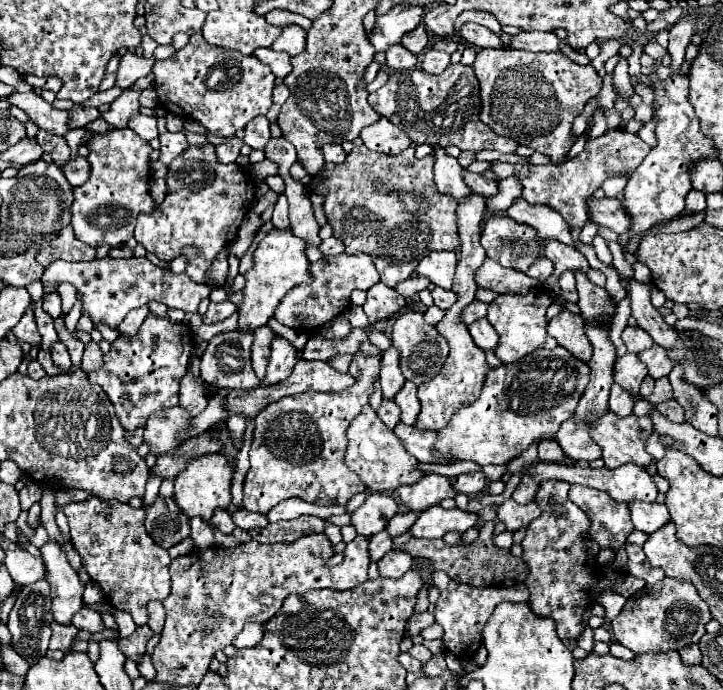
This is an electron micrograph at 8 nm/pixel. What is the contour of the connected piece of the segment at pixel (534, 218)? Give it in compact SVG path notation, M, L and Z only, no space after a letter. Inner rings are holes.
M517 197L513 205L507 209L507 215L517 223L533 227L541 239L557 239L561 243L573 245L565 219L561 219L561 215L557 215L557 211L553 211L551 207L531 205L525 203L525 199Z

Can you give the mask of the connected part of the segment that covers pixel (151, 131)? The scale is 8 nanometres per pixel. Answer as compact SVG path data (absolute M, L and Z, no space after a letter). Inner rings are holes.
M135 115L129 119L129 129L133 129L141 139L151 141L159 135L157 131L157 119L155 117L145 117L145 115Z

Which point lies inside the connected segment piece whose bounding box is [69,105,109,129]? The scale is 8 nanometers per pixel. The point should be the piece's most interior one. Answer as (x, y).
(78, 116)

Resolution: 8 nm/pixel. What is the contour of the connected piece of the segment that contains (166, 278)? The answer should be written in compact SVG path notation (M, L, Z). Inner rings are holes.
M131 257L131 259L93 259L89 263L67 263L67 261L57 261L53 267L49 267L43 273L43 283L71 283L77 287L77 293L83 297L83 311L87 311L93 319L93 323L105 321L109 327L117 329L119 323L125 319L125 315L135 309L143 307L149 301L161 301L167 307L181 309L185 313L195 313L199 303L211 293L211 289L203 283L195 283L189 279L185 273L177 275L173 271L161 269L153 265L147 257Z

